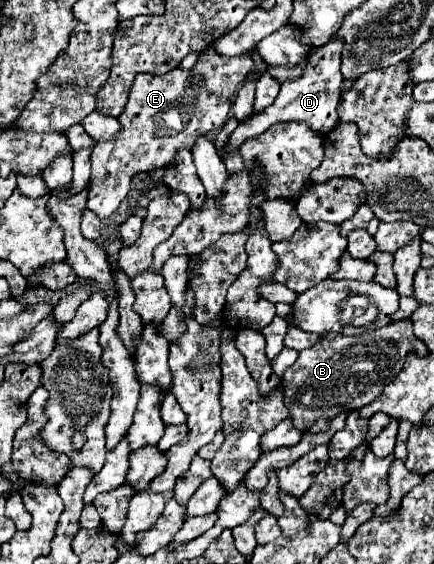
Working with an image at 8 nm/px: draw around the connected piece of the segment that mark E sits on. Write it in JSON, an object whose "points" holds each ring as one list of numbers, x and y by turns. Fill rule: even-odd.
{"points":[[209,45,197,59,193,69,171,69,165,75,137,73,127,105,119,115,123,125,117,141,99,141,91,153,91,181,87,207,99,217,109,217,129,193,133,175,159,171,169,165,181,147,191,149,201,135,221,129,229,117,229,109,237,89,255,69,251,55,221,55]]}

